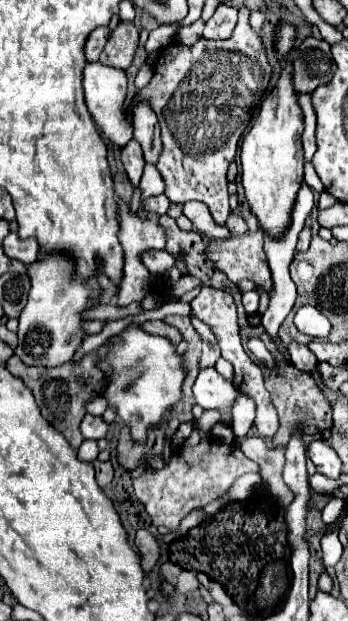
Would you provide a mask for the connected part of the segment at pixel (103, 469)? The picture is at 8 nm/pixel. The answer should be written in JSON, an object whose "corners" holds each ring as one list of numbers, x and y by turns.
{"corners":[[94,460,92,464,94,464,94,468,96,468,96,480,98,480,100,488,106,488,106,486,112,482,112,476,114,476,112,462,100,462,100,460]]}

